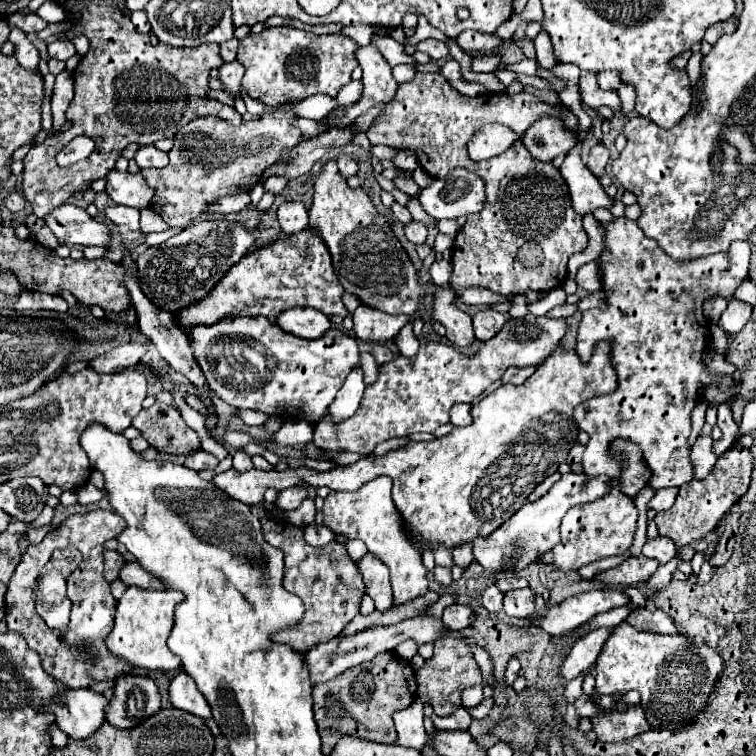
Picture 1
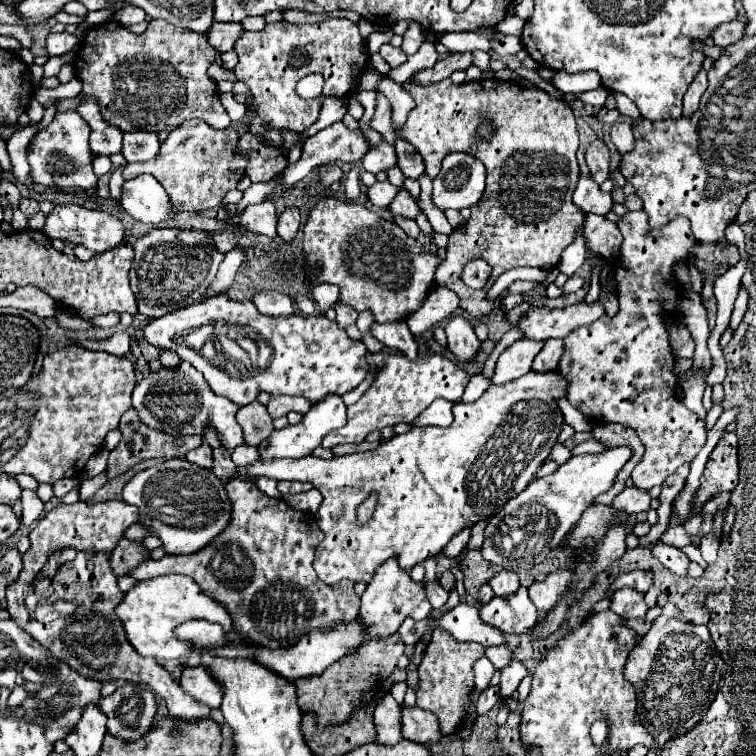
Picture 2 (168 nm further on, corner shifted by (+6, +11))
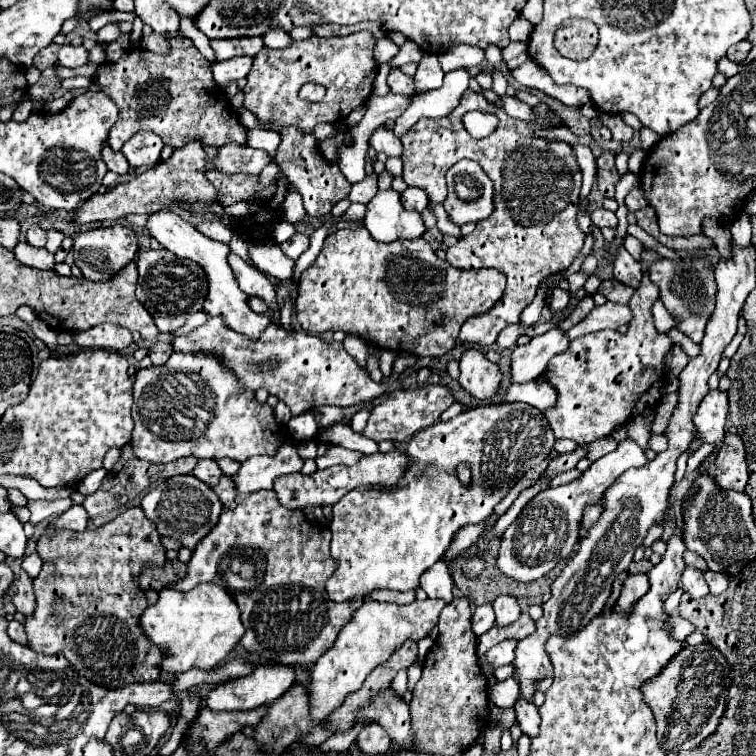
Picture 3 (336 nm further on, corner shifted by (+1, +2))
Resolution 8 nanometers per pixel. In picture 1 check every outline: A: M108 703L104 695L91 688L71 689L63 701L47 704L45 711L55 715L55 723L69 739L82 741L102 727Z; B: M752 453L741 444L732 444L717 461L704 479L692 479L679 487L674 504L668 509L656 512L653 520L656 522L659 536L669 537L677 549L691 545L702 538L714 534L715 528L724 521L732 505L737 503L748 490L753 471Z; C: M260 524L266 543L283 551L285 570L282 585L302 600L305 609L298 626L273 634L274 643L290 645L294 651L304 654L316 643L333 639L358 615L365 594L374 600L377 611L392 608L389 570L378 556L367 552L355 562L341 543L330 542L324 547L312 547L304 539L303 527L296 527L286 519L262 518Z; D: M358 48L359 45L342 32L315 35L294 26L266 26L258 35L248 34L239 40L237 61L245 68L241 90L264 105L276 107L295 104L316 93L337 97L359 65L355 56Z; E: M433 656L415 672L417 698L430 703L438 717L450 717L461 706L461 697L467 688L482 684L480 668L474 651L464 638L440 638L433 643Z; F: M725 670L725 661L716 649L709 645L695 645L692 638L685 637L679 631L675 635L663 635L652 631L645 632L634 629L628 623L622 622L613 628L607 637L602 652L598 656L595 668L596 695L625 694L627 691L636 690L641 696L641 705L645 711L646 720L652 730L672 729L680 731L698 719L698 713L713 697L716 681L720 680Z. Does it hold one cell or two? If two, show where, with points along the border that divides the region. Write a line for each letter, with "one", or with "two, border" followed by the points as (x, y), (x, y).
A: one
B: one
C: two, border (355, 562), (357, 572), (363, 581), (365, 593)
D: one
E: one
F: one

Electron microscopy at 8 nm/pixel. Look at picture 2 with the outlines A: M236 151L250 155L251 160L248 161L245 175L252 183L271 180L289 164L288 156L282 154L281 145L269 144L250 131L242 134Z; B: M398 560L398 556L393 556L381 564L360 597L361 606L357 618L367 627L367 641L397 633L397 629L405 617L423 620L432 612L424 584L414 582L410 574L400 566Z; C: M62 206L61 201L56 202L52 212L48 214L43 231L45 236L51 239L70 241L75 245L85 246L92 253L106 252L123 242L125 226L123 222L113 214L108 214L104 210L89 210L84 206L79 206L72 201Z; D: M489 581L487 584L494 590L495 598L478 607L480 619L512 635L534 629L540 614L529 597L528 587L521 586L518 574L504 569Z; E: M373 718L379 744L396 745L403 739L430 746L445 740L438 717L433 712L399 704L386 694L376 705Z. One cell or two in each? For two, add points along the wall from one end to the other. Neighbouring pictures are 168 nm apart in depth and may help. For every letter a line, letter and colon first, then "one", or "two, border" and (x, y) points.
A: one
B: one
C: one
D: two, border (520, 584), (516, 591), (495, 596)
E: two, border (401, 704), (401, 732), (403, 738)

